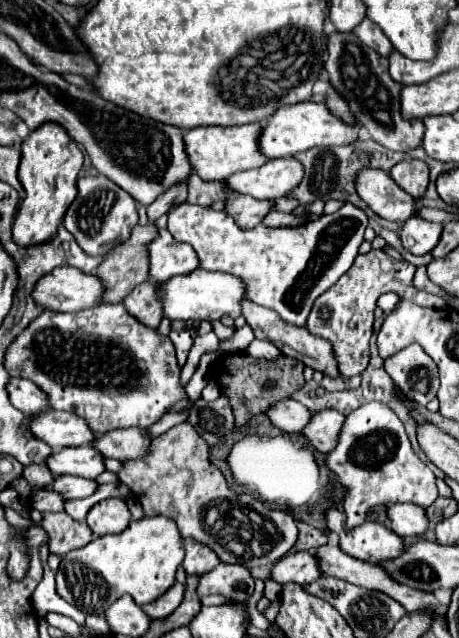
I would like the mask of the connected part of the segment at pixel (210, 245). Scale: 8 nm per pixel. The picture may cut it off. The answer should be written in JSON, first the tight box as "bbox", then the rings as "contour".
{"bbox":[168,202,368,326],"contour":[[[188,202],[180,204],[168,216],[170,234],[178,242],[186,242],[194,248],[194,252],[200,260],[200,268],[214,270],[214,272],[228,272],[228,274],[238,276],[244,282],[248,300],[276,310],[284,322],[297,326],[305,325],[314,300],[324,290],[334,286],[338,282],[338,278],[352,266],[354,258],[358,256],[358,248],[364,242],[366,226],[368,226],[368,216],[352,204],[344,204],[338,212],[320,216],[320,218],[306,222],[302,226],[296,226],[296,228],[268,228],[262,224],[252,230],[242,230],[234,224],[230,214],[216,212],[212,208],[194,206]]]}

